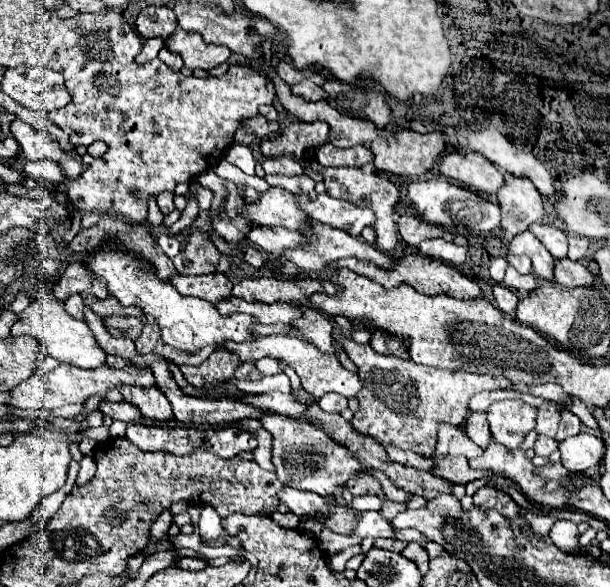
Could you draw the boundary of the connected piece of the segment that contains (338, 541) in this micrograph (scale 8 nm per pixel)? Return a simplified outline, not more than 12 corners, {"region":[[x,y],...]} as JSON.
{"region":[[322,529],[320,547],[334,555],[350,545],[356,537],[336,535]]}

